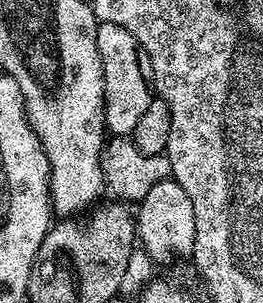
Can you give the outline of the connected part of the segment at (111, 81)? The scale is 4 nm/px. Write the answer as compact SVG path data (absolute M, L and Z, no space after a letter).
M101 23L97 27L97 51L101 55L103 114L108 134L130 138L153 100L149 55L145 55L141 43L137 43L125 27L117 27L117 23Z

